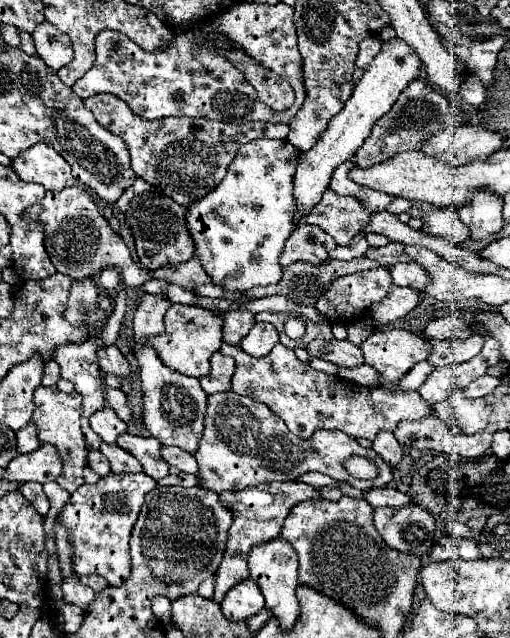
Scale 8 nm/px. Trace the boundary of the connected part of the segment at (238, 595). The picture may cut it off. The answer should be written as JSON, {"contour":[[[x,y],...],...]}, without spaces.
{"contour":[[[246,578],[226,592],[220,606],[228,620],[246,620],[264,608],[264,596],[260,594],[256,580]]]}

